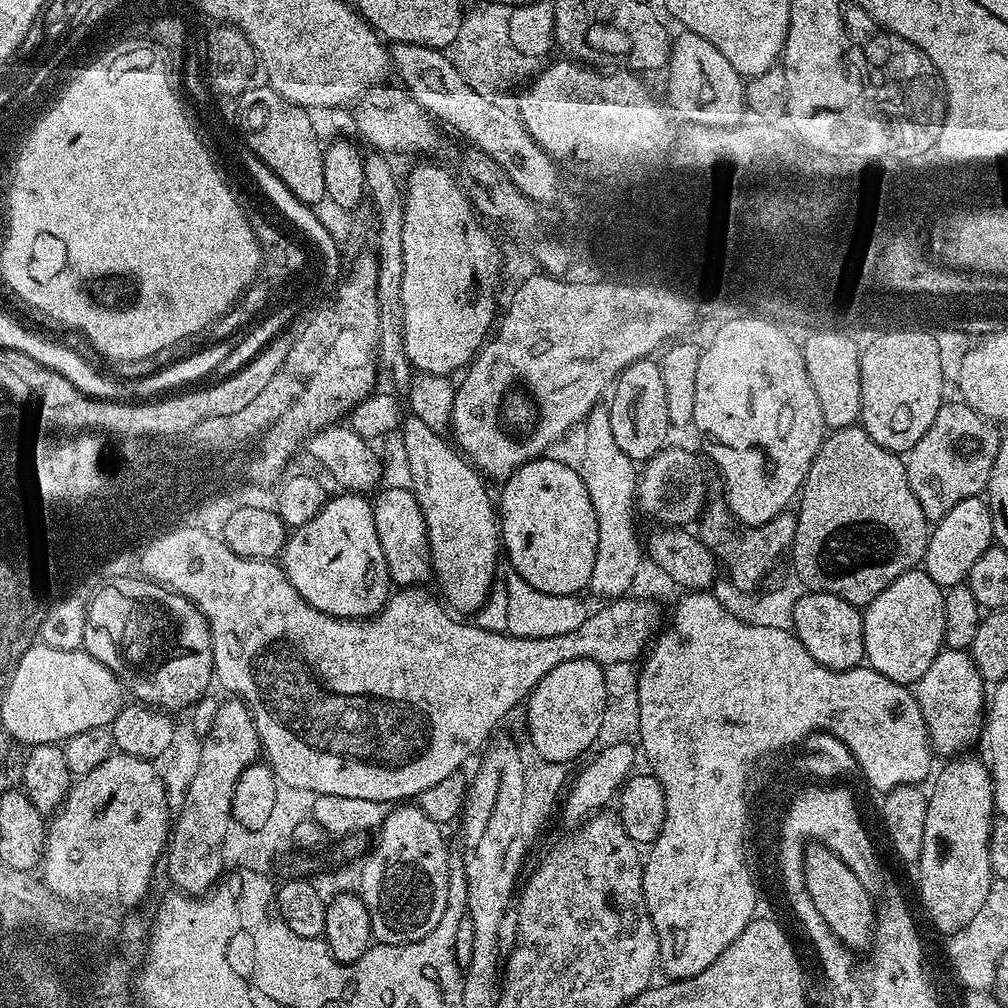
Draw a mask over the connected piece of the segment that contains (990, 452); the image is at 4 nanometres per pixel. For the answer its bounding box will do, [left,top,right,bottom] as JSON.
[903,402,1002,522]

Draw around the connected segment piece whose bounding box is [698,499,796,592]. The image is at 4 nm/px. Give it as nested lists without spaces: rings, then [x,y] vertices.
[[[709,499],[704,505],[703,512],[698,517],[698,535],[700,540],[709,548],[716,556],[717,561],[728,571],[728,576],[732,579],[732,584],[736,588],[741,588],[744,592],[752,592],[759,586],[760,580],[764,580],[768,576],[768,571],[779,562],[785,559],[786,553],[791,549],[794,542],[794,534],[796,533],[796,514],[795,511],[785,510],[780,512],[770,522],[765,524],[753,524],[745,526],[732,515],[732,511],[728,509],[727,503],[723,499]]]

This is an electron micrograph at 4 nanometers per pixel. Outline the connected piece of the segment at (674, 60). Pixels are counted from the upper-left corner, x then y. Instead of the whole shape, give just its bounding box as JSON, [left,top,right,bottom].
[666,30,746,128]

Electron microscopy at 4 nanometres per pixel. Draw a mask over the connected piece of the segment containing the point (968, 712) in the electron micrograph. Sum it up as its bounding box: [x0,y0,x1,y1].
[914,647,986,758]

